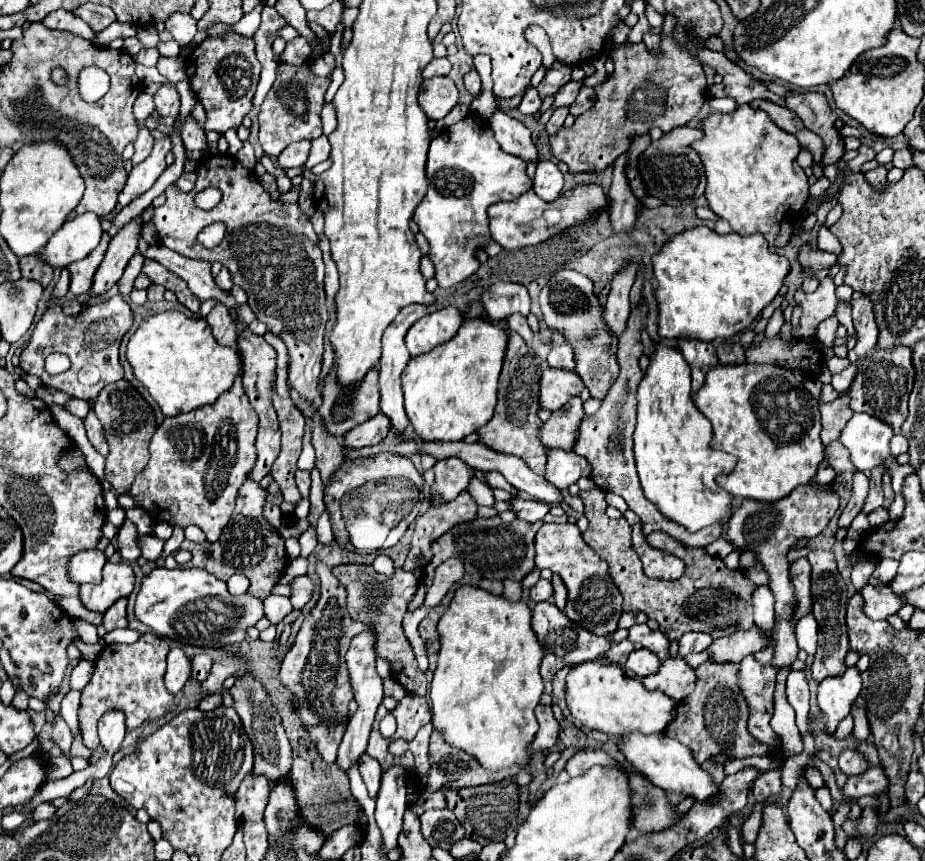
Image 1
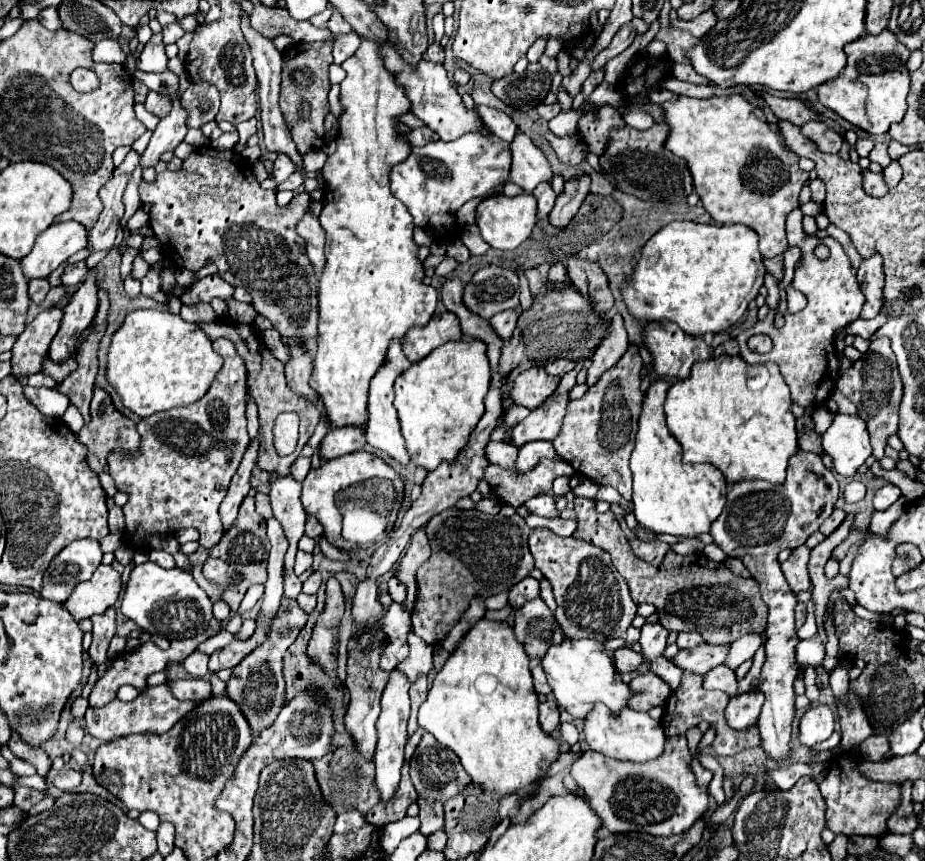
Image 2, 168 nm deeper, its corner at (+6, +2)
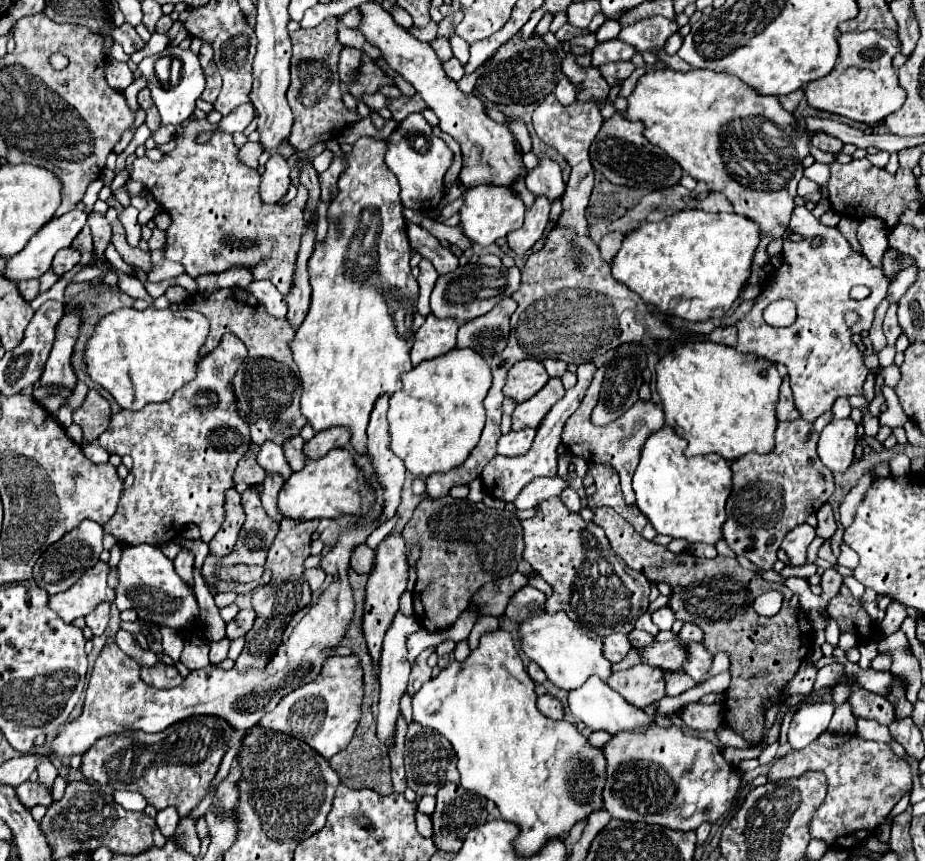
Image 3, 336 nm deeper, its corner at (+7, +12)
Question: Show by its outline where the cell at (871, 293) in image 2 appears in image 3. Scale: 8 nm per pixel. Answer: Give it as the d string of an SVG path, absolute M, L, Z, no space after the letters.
M863 219L857 231L863 257L877 269L883 269L883 255L887 251L887 231L881 227L881 219Z

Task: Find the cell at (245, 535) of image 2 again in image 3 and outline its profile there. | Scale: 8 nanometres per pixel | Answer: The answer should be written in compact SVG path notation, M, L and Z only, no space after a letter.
M249 487L249 489L241 495L241 505L243 505L243 509L245 509L247 519L245 519L245 523L243 523L243 527L241 527L241 531L239 531L239 537L237 537L237 543L235 543L233 551L231 551L229 555L225 555L225 557L207 555L207 557L205 557L205 563L201 565L201 575L203 575L205 583L209 583L217 593L221 593L221 591L233 591L233 593L237 593L237 595L247 595L247 593L253 593L255 589L263 587L263 585L269 583L269 579L271 579L271 571L269 571L269 569L265 569L265 573L263 573L263 577L261 577L259 581L251 581L251 583L223 583L223 581L219 581L217 577L213 577L213 569L215 569L217 565L233 565L233 563L265 565L267 551L269 551L269 547L271 547L271 543L273 543L277 531L279 531L279 525L275 525L269 517L265 517L265 511L263 511L263 507L261 507L259 493L257 493L255 487Z

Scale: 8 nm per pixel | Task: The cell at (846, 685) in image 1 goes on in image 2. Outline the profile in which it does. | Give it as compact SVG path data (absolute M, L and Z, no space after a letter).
M812 705L800 719L798 741L806 747L826 741L834 733L836 713L826 705Z

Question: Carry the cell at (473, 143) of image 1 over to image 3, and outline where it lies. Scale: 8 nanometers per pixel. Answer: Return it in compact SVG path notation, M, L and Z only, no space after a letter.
M421 113L407 115L395 133L387 139L387 167L397 175L401 185L401 201L407 209L413 211L429 211L435 209L439 199L443 197L443 177L453 163L453 151L447 143L435 135L431 135L431 125L423 119Z

